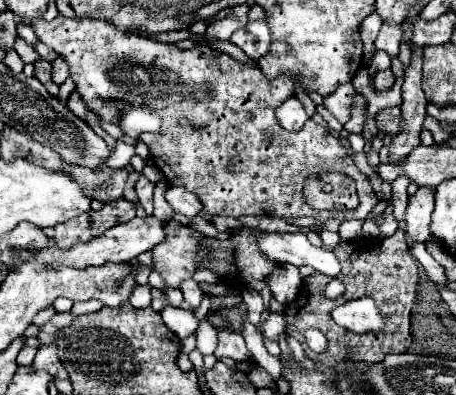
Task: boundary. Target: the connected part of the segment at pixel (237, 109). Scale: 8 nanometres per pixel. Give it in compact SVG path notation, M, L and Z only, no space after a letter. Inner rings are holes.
M56 16L50 22L42 18L32 20L32 28L38 34L40 42L56 50L70 68L70 78L76 82L76 90L88 110L96 112L102 122L118 124L120 108L116 100L136 106L152 106L158 116L162 116L162 128L158 134L144 132L140 140L148 146L152 162L164 174L172 186L184 186L190 192L196 192L204 202L204 210L214 216L312 216L316 218L316 232L320 234L328 220L366 220L370 210L378 204L376 194L368 178L356 168L352 156L346 154L336 136L332 136L324 126L314 124L312 120L304 124L300 132L284 132L280 128L274 110L292 96L294 82L290 76L278 76L274 80L264 78L258 66L250 62L238 62L230 54L218 52L210 46L182 50L174 44L162 44L138 34L126 34L116 30L104 20L90 18L64 18ZM182 118L188 118L188 124L176 124ZM318 172L342 172L356 182L360 204L354 210L334 212L334 210L314 210L306 204L302 186L310 174Z

